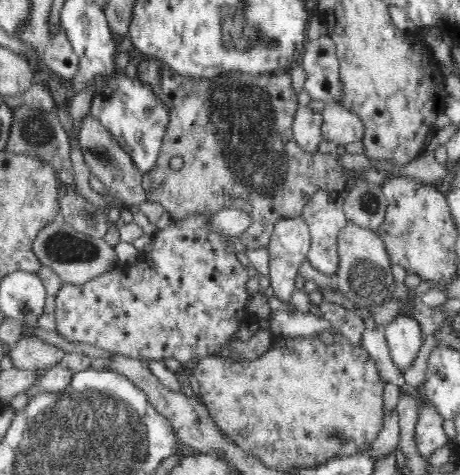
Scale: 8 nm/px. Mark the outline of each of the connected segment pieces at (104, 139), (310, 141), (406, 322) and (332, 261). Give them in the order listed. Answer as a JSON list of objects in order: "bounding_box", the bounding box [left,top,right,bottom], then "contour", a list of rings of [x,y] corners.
[{"bounding_box":[79,114,147,206],"contour":[[[90,114],[80,124],[79,145],[91,174],[94,174],[104,184],[106,194],[117,196],[123,200],[125,206],[138,206],[147,200],[142,184],[143,173],[133,166],[132,159],[128,158],[128,153],[120,147],[120,143],[116,142],[116,139],[113,139],[112,134],[102,127],[100,121],[90,117]]]},{"bounding_box":[293,105,322,152],"contour":[[[299,105],[293,123],[293,136],[300,148],[306,152],[318,151],[322,135],[322,113],[316,113],[308,106]]]},{"bounding_box":[383,313,423,372],"contour":[[[398,313],[383,330],[393,363],[404,372],[412,366],[423,343],[420,323],[410,313]]]},{"bounding_box":[300,190,350,276],"contour":[[[322,190],[314,193],[312,198],[309,198],[309,201],[303,206],[300,216],[304,219],[310,231],[311,242],[307,260],[314,269],[328,276],[336,276],[339,272],[340,260],[337,240],[343,226],[350,222],[343,211],[343,196],[344,192],[342,191],[326,192]]]}]

